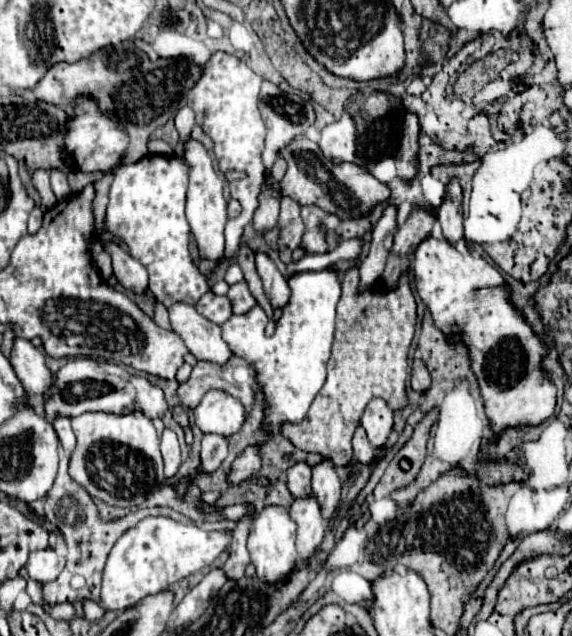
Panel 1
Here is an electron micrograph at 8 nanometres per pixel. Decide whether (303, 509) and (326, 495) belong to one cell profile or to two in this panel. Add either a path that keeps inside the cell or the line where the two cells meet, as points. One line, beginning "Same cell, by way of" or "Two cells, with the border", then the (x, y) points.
Two cells, with the border (312, 495), (315, 495), (315, 498), (319, 503), (322, 519), (328, 523)

